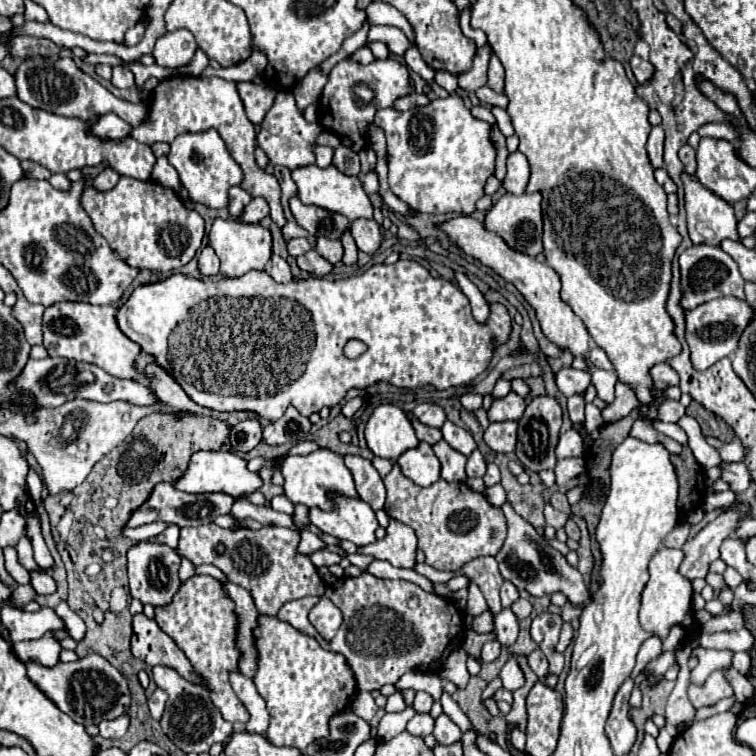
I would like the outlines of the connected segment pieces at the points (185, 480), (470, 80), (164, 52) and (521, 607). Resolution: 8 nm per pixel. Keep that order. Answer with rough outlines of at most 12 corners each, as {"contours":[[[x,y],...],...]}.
{"contours":[[[194,453],[174,483],[186,493],[246,497],[262,487],[242,455]],[[492,47],[478,49],[468,73],[458,75],[464,91],[476,91],[488,81]],[[186,29],[156,41],[154,59],[162,67],[188,65],[196,53]],[[518,599],[512,605],[518,620],[527,618],[532,612],[528,599]]]}

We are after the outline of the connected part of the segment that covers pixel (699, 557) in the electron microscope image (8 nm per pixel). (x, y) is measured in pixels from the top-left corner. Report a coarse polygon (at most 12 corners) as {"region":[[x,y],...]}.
{"region":[[732,505],[682,547],[680,575],[706,577],[744,507]]}

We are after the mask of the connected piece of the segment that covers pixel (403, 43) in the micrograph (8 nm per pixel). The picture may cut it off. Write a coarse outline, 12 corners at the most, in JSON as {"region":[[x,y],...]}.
{"region":[[372,25],[368,41],[390,45],[402,57],[410,39],[396,27]]}

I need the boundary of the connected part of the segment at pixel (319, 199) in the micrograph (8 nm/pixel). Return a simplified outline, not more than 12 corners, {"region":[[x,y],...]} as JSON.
{"region":[[334,165],[294,169],[302,203],[372,219],[358,177]]}

